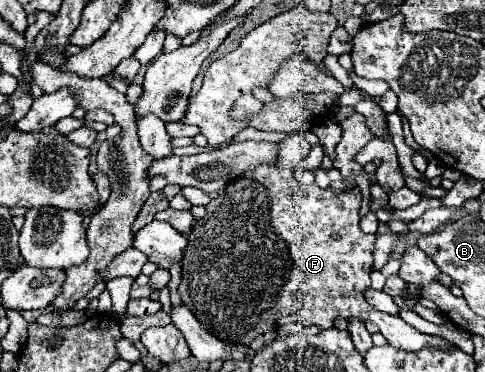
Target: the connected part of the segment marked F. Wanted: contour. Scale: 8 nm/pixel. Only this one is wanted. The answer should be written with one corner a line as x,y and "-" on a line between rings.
301,131
297,133
291,133
291,143
281,143
281,149
279,149
279,161
275,167
269,167
269,165
261,165
257,167
257,171
253,171
253,175
249,177
243,177
243,179
237,179
237,181
231,181
225,189
225,195
223,197
217,197
213,201
209,201
207,205
207,215
203,219
199,219
195,225
193,225
193,231
189,235
189,243
185,247
185,255
183,255
183,281
179,285
179,295
183,299
183,303
187,307
191,307
195,311
195,315
199,317
199,321
211,329
213,335
217,335
219,339
225,339
229,343
243,343
243,345
249,345
257,335
265,333
265,331
271,331
271,329
277,329
285,323
303,323
305,327
311,327
311,325
317,325
321,329
331,329
333,327
333,319
335,317
359,317
363,321
371,321
375,323
379,329
381,329
381,335
391,343
391,345
397,345
397,349
405,349
405,351
419,351
421,347
425,345
437,345
437,347
449,347
449,341
445,341
443,337
435,337
435,335
425,335
421,331
417,331
415,327
407,325
399,315
389,315
389,313
381,313
377,309
373,309
365,297
363,297
363,291
371,285
369,281
369,273
373,271
373,245
375,245
375,235
365,235
359,227
359,207
361,207
361,191
359,189
321,189
321,187
313,187
313,185
303,185
303,183
297,183
295,179
295,167
301,159
305,159
311,151
311,145
307,143
305,135

